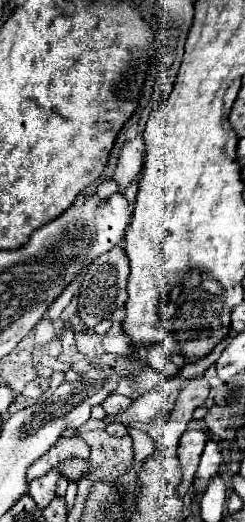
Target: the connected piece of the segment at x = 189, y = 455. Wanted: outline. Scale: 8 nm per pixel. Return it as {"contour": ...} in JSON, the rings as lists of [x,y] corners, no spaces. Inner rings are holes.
{"contour":[[[187,430],[179,440],[177,458],[179,458],[179,464],[183,470],[183,480],[176,488],[179,498],[186,495],[191,482],[193,482],[193,476],[195,476],[195,470],[197,470],[205,442],[207,442],[207,434],[201,430]]]}

